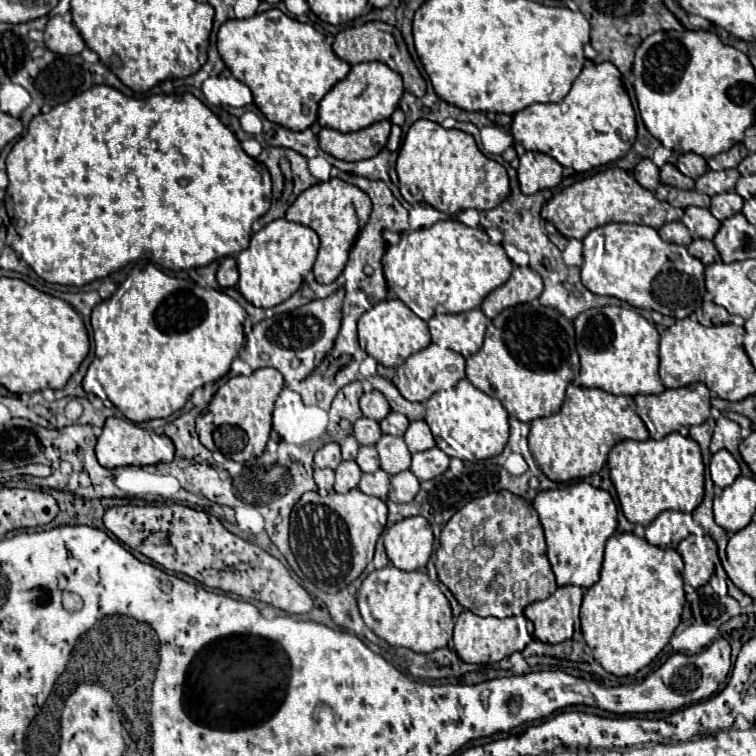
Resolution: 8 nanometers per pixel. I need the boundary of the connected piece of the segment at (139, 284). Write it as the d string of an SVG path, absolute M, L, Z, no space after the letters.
M140 263L136 265L125 281L118 285L116 293L98 303L94 309L92 309L92 329L94 329L94 345L95 356L90 364L86 375L82 381L82 387L87 393L96 395L101 400L108 399L112 401L112 405L130 421L134 423L140 423L140 421L150 421L150 419L160 419L160 417L170 417L174 411L182 409L184 403L188 401L188 397L192 395L192 391L196 387L202 387L204 383L210 383L210 381L218 381L222 379L228 371L230 371L230 363L234 359L234 355L238 357L242 345L244 345L244 323L246 319L246 311L240 307L240 303L236 303L232 297L228 297L226 293L222 291L216 291L216 289L206 289L206 287L200 287L196 285L194 281L186 281L186 279L178 279L178 277L170 277L166 273L162 273L156 265L152 263Z

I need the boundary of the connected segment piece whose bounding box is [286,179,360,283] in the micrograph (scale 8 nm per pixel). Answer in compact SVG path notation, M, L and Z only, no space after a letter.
M330 179L326 183L316 183L312 187L308 187L304 193L300 193L286 211L288 221L306 225L306 227L314 229L320 237L320 251L318 251L314 269L312 269L318 283L332 283L342 273L342 269L348 261L348 251L354 245L358 231L360 231L348 187L350 185L342 179Z

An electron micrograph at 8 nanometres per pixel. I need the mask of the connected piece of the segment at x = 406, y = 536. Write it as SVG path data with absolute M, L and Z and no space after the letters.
M424 517L402 519L386 531L384 547L394 567L402 571L422 569L426 567L434 547L432 527Z

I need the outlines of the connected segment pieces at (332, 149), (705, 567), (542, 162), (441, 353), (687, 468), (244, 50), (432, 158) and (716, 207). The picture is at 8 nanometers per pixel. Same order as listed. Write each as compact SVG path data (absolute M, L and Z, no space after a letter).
M380 121L354 133L340 133L336 129L322 127L318 133L320 149L342 161L370 159L386 147L390 127L392 127L390 121Z
M688 535L680 545L678 553L684 559L684 583L692 585L694 589L702 587L708 583L708 579L714 575L714 563L708 555L706 541L704 537L698 535Z
M526 151L520 157L518 183L524 195L532 195L542 189L552 189L560 181L562 181L562 165L550 155Z
M428 345L426 349L410 355L398 369L396 369L396 387L400 395L406 401L416 401L416 403L426 403L438 389L442 387L452 387L460 379L464 379L464 357L452 349L442 349L438 345Z
M670 433L662 441L620 441L608 455L609 477L616 487L620 507L628 521L648 525L666 509L694 511L704 497L704 463L698 443L692 437Z
M280 9L224 23L218 31L218 53L232 75L250 87L264 117L292 131L304 131L318 121L322 97L350 71L350 65L334 55L320 31L284 15Z
M420 119L408 129L398 153L396 173L400 185L418 201L428 203L446 215L456 215L470 207L478 211L492 209L500 205L510 191L506 169L494 159L488 159L478 149L472 135L458 129L444 129L428 119Z
M726 191L726 193L720 193L720 195L714 195L712 197L710 213L718 221L724 221L724 219L740 213L742 211L742 205L744 205L744 199L740 195L736 195L736 191Z

